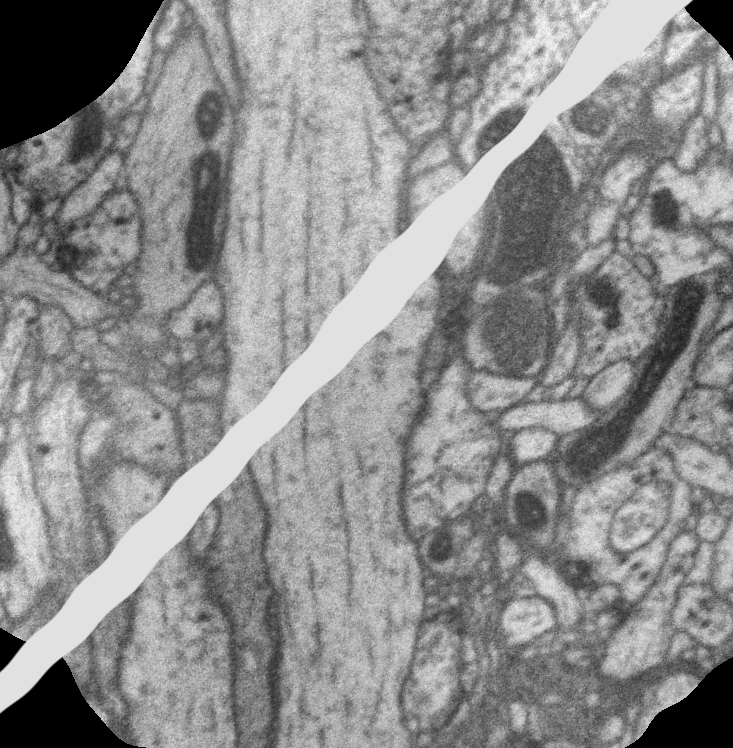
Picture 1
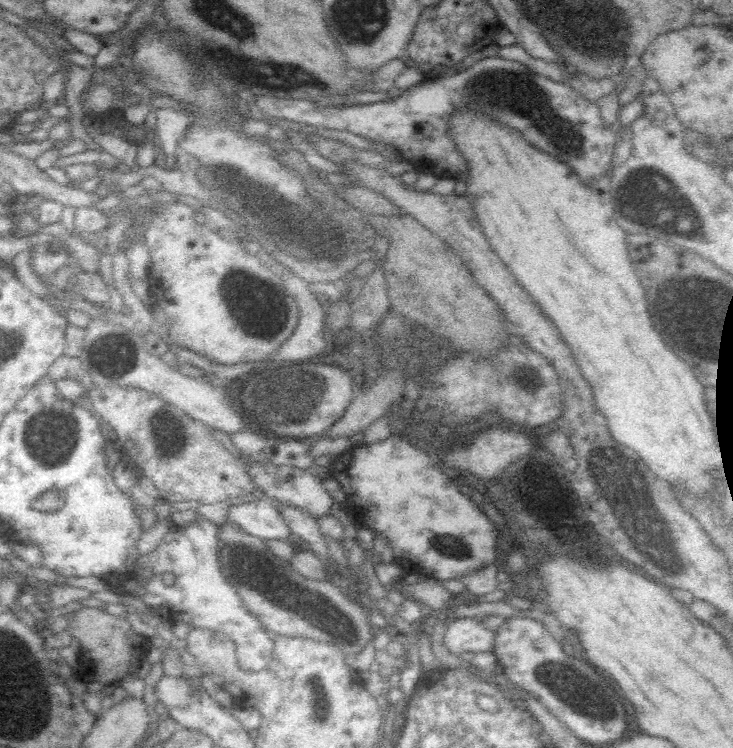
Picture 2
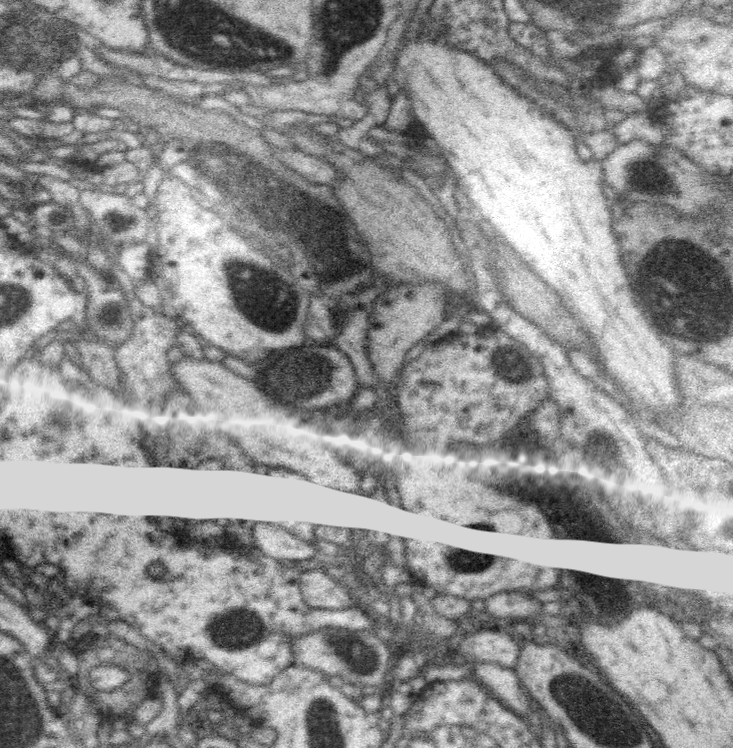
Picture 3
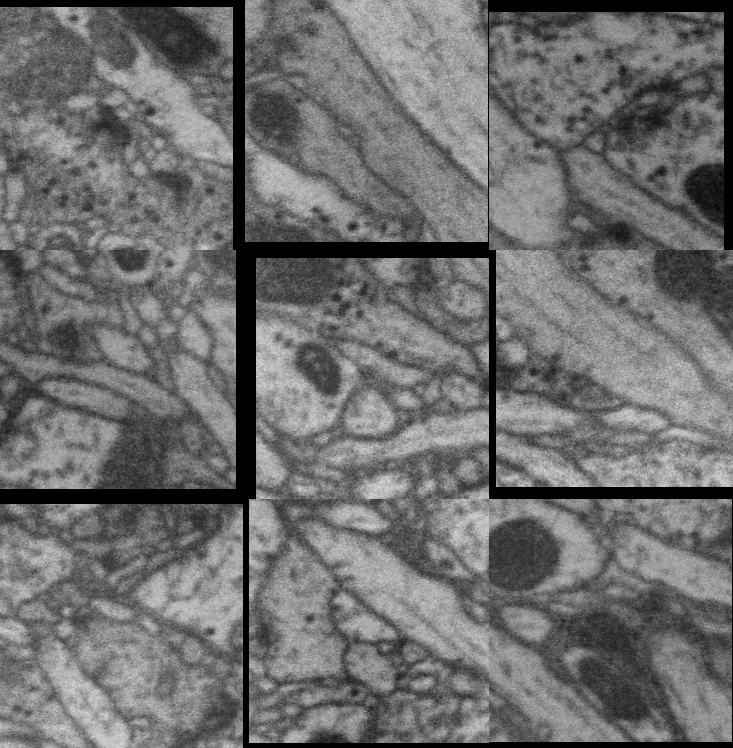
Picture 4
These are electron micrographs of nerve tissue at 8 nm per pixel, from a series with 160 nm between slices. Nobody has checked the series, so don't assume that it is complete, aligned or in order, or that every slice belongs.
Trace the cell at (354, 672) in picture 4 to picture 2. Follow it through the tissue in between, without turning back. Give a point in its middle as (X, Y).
(287, 604)

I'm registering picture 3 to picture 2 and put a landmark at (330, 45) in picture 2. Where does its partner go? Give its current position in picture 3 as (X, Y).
(325, 28)

